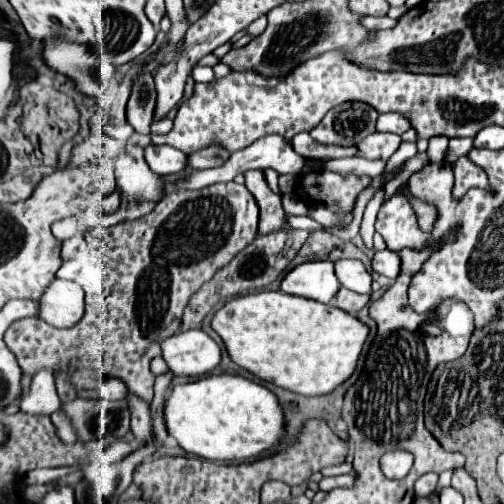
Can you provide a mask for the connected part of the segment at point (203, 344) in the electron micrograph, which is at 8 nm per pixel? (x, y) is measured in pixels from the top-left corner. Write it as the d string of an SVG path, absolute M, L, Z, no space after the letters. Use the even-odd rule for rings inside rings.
M201 329L181 331L161 343L161 357L173 375L197 377L221 363L219 345Z

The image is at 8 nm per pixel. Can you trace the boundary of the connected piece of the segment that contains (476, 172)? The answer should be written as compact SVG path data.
M461 157L457 163L453 163L453 175L455 175L455 187L453 187L453 197L463 197L471 187L487 187L487 177L485 171L477 165L473 165L467 157Z

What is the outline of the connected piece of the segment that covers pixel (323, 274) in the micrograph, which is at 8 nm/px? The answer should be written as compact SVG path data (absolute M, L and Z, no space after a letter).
M313 261L293 267L281 281L281 291L315 299L319 303L333 303L339 291L339 281L331 261Z

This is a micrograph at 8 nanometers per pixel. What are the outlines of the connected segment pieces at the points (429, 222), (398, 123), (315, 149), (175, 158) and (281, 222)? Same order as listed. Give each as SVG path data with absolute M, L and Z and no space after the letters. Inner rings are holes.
M421 199L417 201L409 201L415 209L415 215L417 215L417 223L419 223L419 229L429 233L437 221L437 211L431 207L431 203L425 203Z
M381 113L375 125L375 131L389 131L389 133L405 133L409 129L407 119L399 117L399 113Z
M299 133L299 137L291 139L293 149L307 157L307 159L323 159L323 157L353 157L355 147L341 147L341 145L323 145L311 139L309 133Z
M147 145L145 147L145 161L149 169L157 175L179 173L187 167L187 157L183 151L169 147L169 145Z
M247 171L245 173L245 187L251 189L259 205L259 233L271 233L275 229L285 227L285 211L281 207L281 199L273 193L265 181L263 171Z

